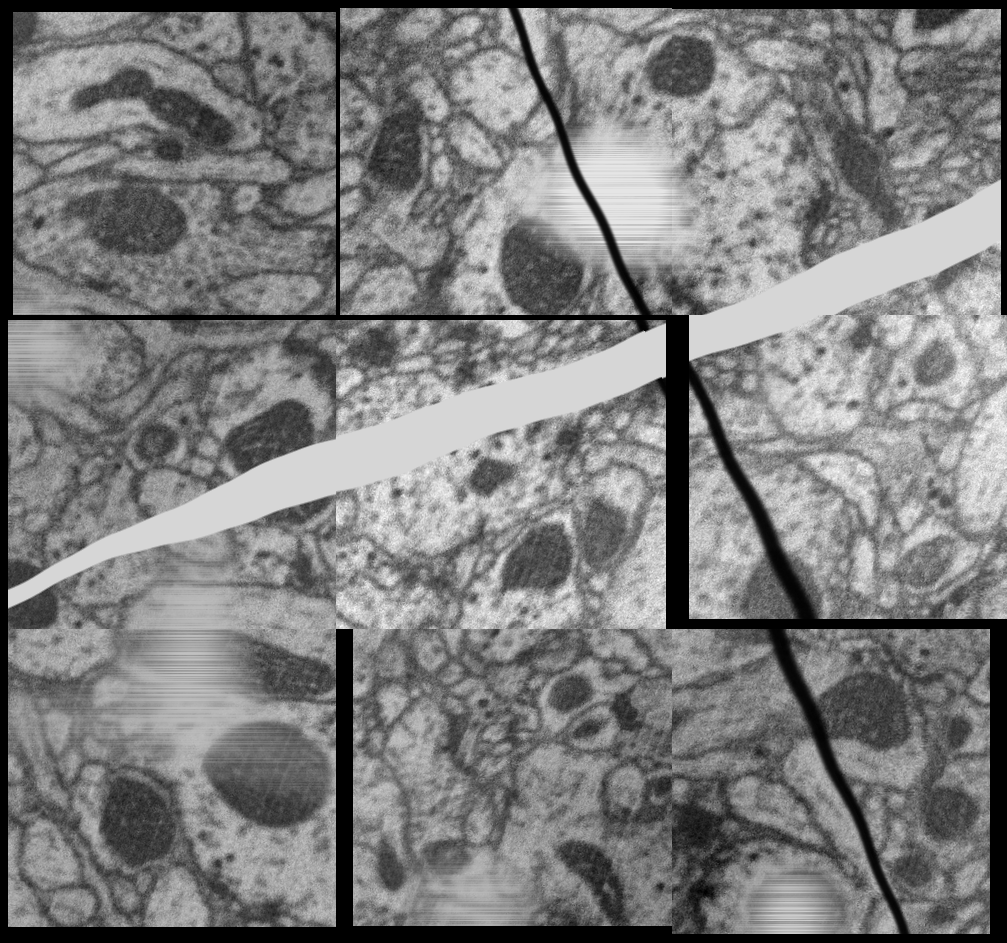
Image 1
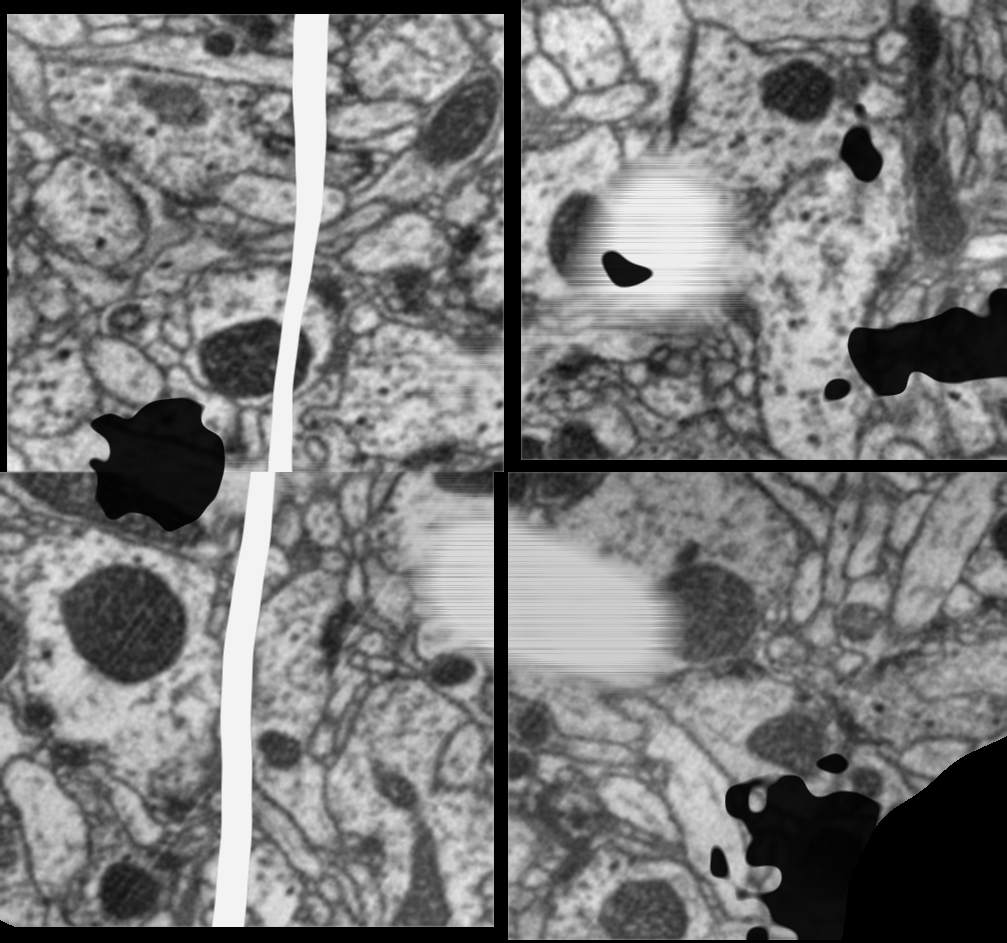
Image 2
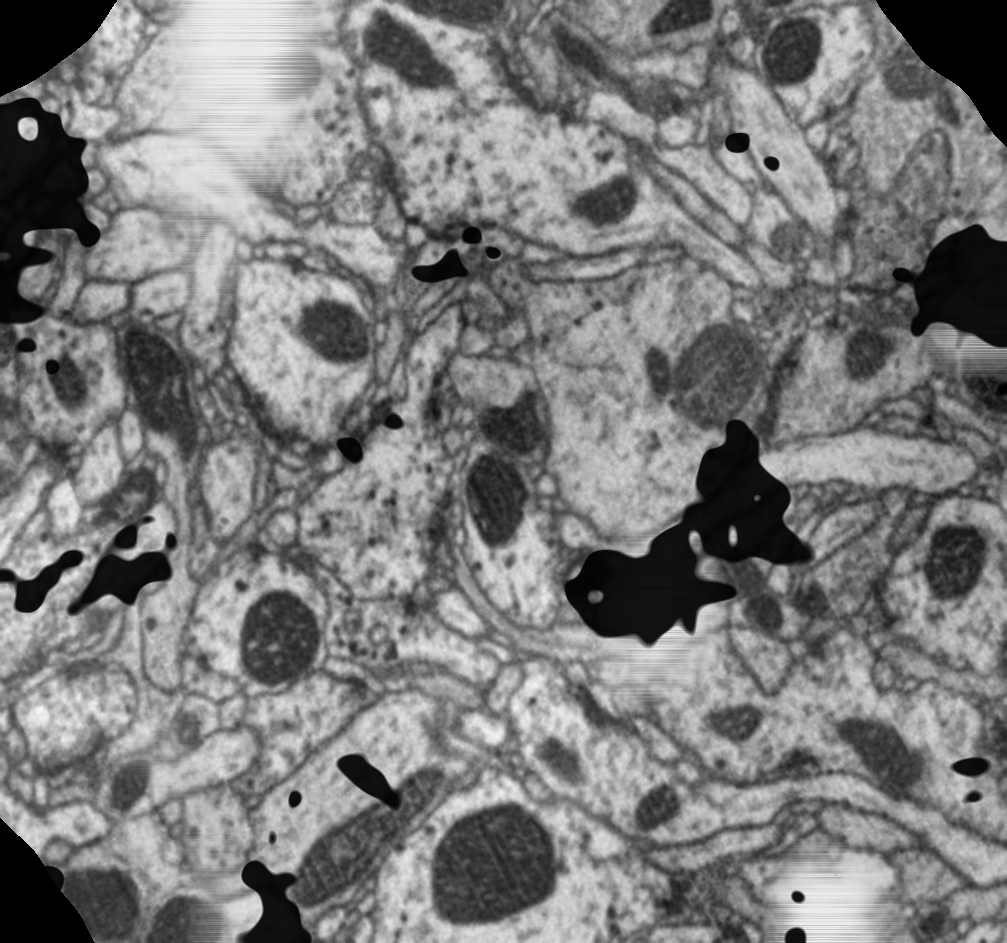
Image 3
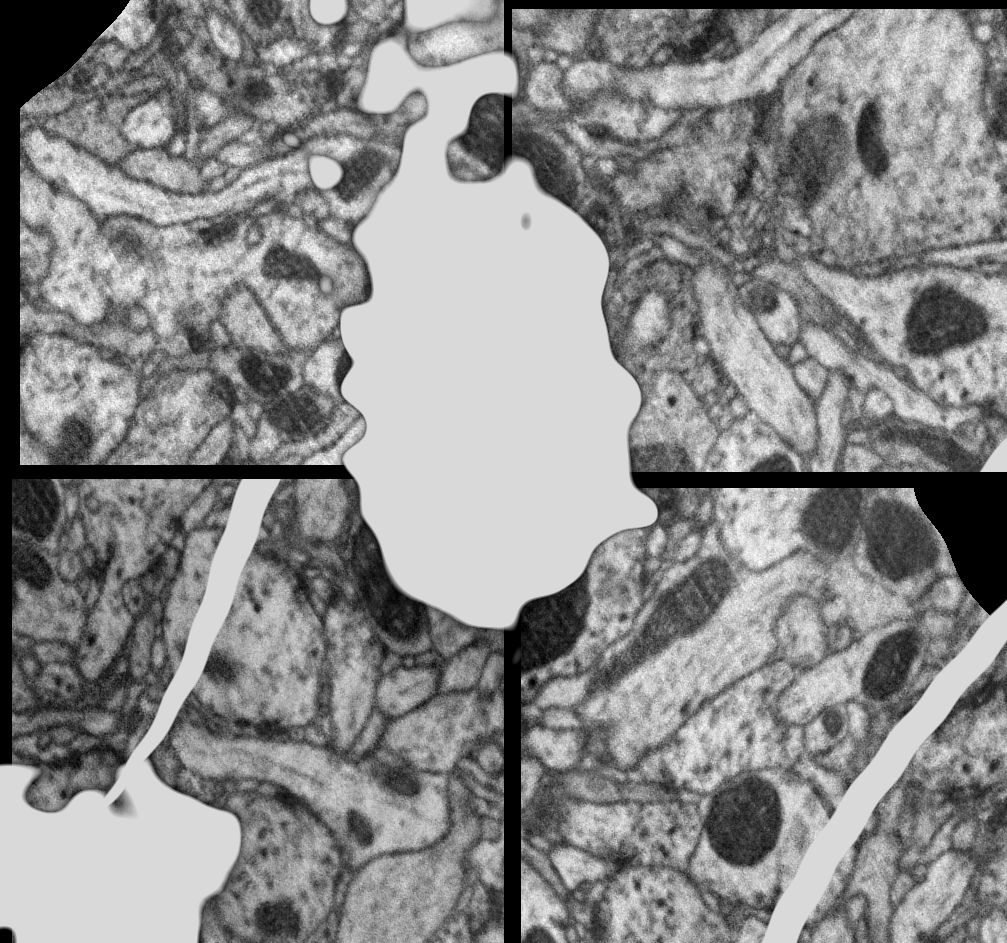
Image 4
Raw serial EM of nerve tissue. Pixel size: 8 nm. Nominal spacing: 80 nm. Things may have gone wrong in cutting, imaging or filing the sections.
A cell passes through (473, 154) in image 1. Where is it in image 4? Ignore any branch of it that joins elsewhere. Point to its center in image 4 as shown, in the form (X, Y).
(401, 691)

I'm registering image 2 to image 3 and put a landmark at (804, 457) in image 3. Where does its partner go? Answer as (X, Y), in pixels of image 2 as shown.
(666, 731)

